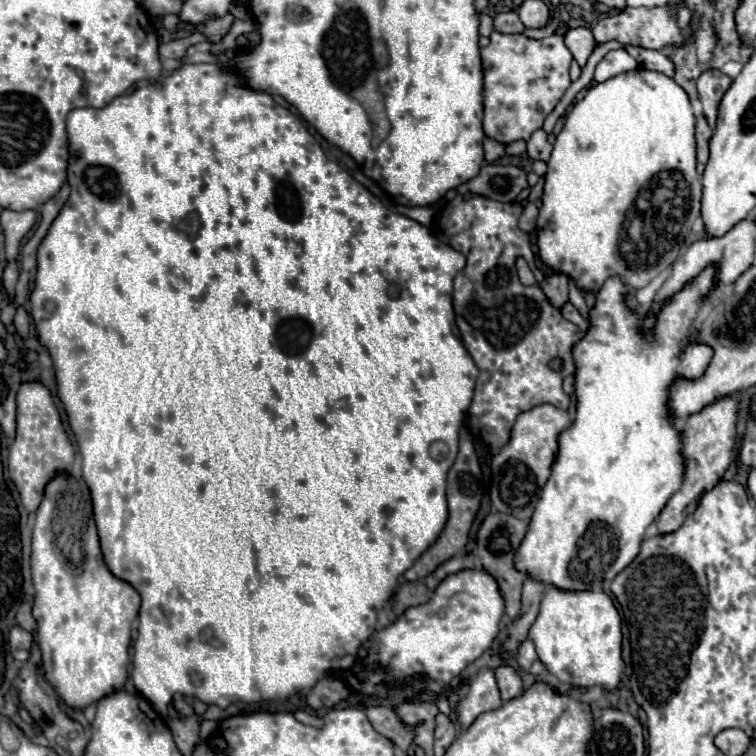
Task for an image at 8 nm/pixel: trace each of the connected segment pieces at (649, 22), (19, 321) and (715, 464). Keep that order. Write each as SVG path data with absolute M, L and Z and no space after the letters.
M668 2L664 6L656 8L626 8L624 12L618 12L616 16L606 16L598 20L598 24L592 28L594 40L598 44L604 44L608 40L618 40L622 44L634 44L650 50L664 50L666 46L678 46L686 38L686 28L680 28L678 22L670 20L670 12L678 10L674 2Z
M18 308L16 316L14 316L14 328L16 328L16 334L20 338L26 338L28 336L28 330L30 330L30 318L28 318L28 312L24 308Z
M720 398L716 404L706 406L702 412L688 416L682 424L676 424L682 438L682 458L684 458L684 482L682 488L668 500L658 516L658 532L672 534L684 524L684 520L698 508L706 486L716 486L734 457L736 440L736 398Z

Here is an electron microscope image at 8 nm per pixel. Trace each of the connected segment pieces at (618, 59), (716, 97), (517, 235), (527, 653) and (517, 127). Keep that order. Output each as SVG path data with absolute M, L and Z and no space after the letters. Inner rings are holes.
M610 50L596 66L594 70L594 82L610 80L612 76L618 76L622 72L636 70L638 62L626 52L626 50Z
M706 70L698 78L698 94L704 106L704 116L708 120L708 126L716 126L716 116L718 116L718 104L724 96L724 92L730 88L732 78L722 74L720 70Z
M472 196L468 200L456 198L454 202L448 204L448 208L442 210L442 214L432 224L434 236L440 242L452 246L454 250L466 256L466 266L454 280L454 314L456 314L456 326L460 330L462 342L480 370L474 398L468 410L468 424L472 426L474 432L482 436L482 440L490 446L492 454L500 452L500 448L508 442L510 428L516 422L516 416L520 412L528 412L528 408L534 408L544 402L560 410L568 410L570 396L564 392L562 380L564 380L564 372L568 372L568 368L574 368L572 348L576 346L576 340L582 340L580 328L562 318L560 310L548 302L548 298L544 296L538 284L524 286L518 280L516 258L524 258L528 266L532 266L536 282L544 280L544 272L536 268L530 238L526 232L518 228L520 212L522 208L518 204L502 204L496 200L488 200L484 196ZM556 356L564 358L562 372L554 372L550 368L550 360Z
M524 640L524 644L520 646L520 652L518 652L518 668L528 672L528 668L532 666L532 662L536 660L536 650L534 650L534 644L530 640Z
M490 34L490 44L480 50L484 68L484 132L486 136L510 144L514 140L528 140L530 134L542 128L546 116L556 108L560 98L571 84L569 75L573 56L566 48L563 36L551 36L542 40L530 40L522 34Z

